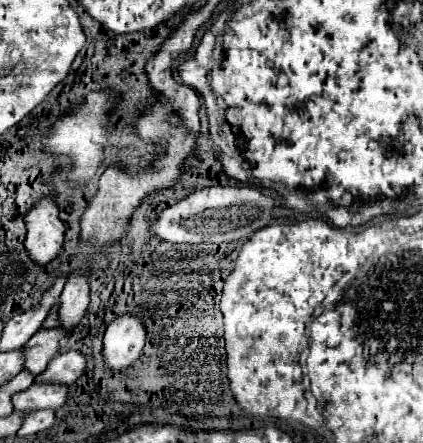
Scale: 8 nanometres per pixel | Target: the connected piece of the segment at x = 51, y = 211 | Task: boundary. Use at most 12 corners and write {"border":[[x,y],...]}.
{"border":[[52,198],[26,212],[26,250],[48,264],[64,242],[64,224]]}

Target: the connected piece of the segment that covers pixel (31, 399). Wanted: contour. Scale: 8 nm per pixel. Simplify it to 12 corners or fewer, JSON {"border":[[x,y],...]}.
{"border":[[34,382],[12,396],[16,410],[58,410],[66,384]]}

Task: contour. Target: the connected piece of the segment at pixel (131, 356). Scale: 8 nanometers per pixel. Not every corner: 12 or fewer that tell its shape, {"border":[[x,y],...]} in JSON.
{"border":[[130,312],[116,316],[104,334],[112,370],[134,364],[146,326]]}

